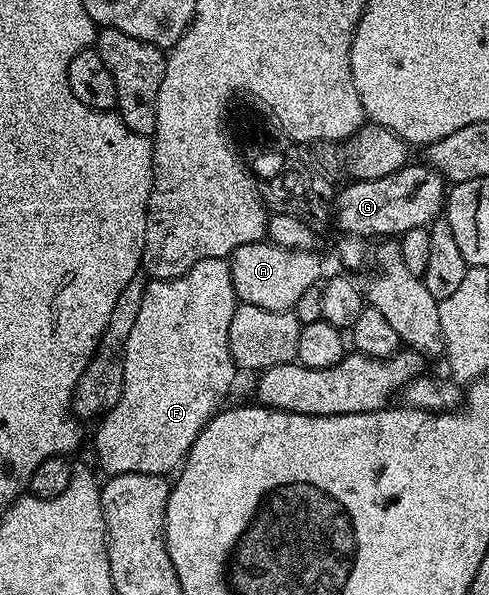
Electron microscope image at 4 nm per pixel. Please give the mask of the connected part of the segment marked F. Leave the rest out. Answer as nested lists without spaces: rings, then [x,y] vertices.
[[[206,258],[197,264],[180,278],[160,278],[151,280],[144,285],[141,296],[141,312],[137,312],[137,320],[133,324],[133,329],[129,331],[129,336],[123,342],[123,367],[125,368],[125,384],[121,392],[121,400],[107,414],[102,415],[98,423],[99,431],[95,434],[95,454],[99,457],[98,469],[104,470],[104,475],[112,476],[121,473],[153,473],[164,476],[178,471],[182,466],[184,458],[191,450],[191,445],[197,440],[197,436],[207,426],[207,421],[219,413],[223,402],[227,398],[227,393],[231,390],[231,385],[235,382],[237,367],[233,356],[229,352],[229,324],[233,321],[233,312],[237,305],[235,289],[231,283],[231,264],[227,258]]]

